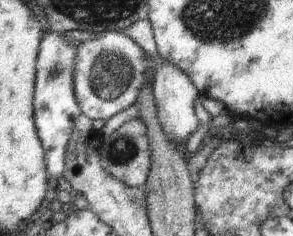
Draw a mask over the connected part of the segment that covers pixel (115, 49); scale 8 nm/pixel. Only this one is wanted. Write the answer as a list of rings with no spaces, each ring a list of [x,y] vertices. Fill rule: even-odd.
[[[123,31],[101,32],[95,35],[96,37],[81,42],[75,50],[77,56],[75,56],[75,68],[73,68],[73,88],[75,88],[73,92],[83,115],[90,119],[109,120],[134,104],[139,92],[148,83],[153,83],[157,65],[149,54]]]

